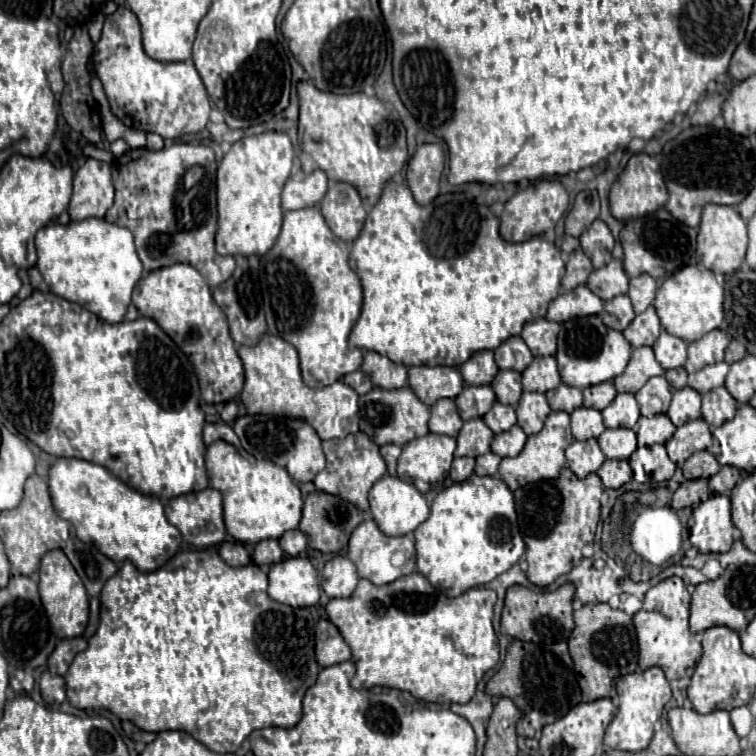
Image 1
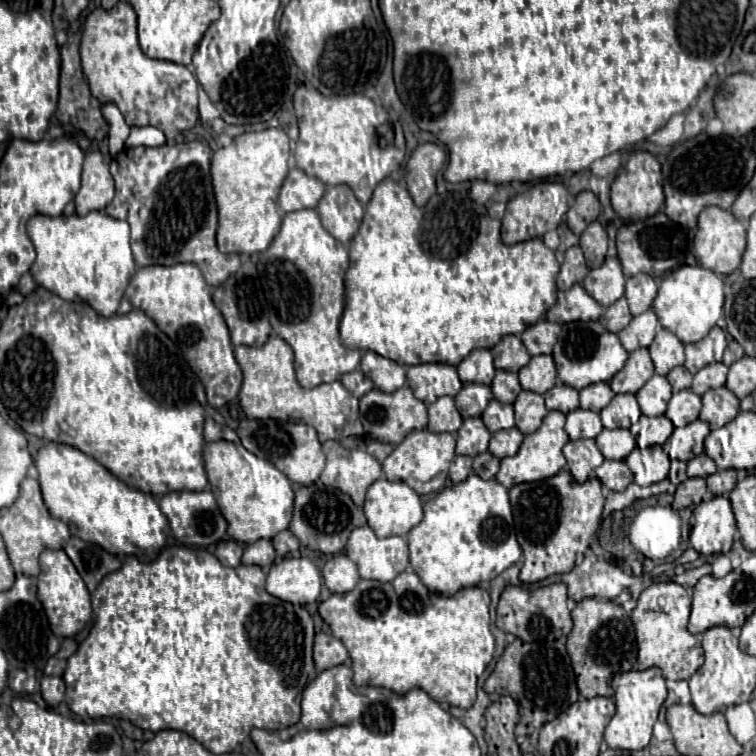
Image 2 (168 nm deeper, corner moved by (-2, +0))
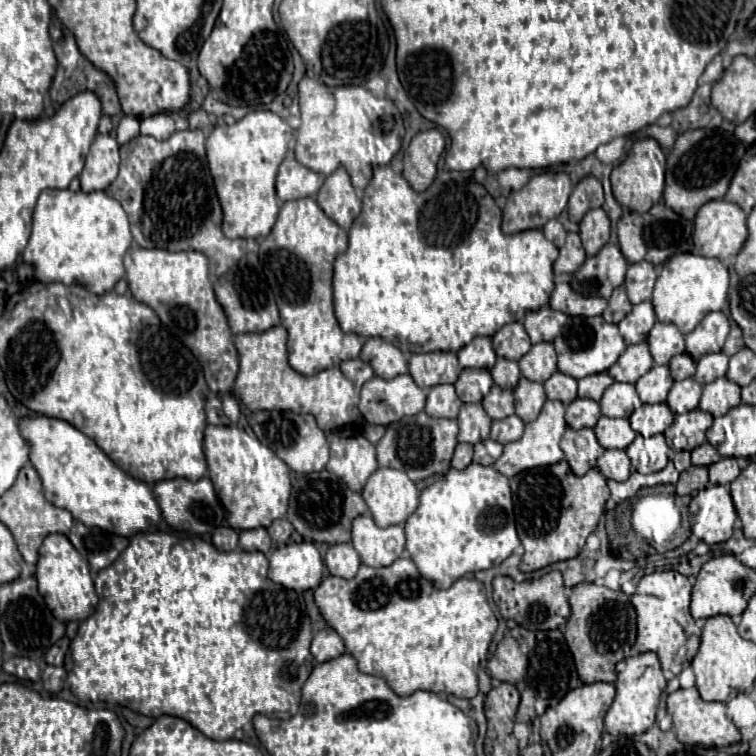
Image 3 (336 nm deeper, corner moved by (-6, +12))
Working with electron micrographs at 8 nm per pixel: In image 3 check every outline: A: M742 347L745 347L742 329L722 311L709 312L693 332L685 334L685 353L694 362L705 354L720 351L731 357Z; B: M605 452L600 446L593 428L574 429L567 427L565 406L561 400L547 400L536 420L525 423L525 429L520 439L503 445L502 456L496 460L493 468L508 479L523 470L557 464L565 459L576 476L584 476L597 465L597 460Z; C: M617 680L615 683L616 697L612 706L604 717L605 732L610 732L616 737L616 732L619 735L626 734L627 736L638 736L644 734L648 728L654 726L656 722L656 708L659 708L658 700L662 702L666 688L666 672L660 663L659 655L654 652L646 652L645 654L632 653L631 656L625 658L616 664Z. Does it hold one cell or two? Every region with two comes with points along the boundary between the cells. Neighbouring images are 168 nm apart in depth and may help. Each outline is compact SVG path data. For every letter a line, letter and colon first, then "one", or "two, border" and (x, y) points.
A: two, border (730, 320), (728, 334), (723, 340), (721, 351)
B: two, border (566, 426), (559, 441), (565, 458)
C: one

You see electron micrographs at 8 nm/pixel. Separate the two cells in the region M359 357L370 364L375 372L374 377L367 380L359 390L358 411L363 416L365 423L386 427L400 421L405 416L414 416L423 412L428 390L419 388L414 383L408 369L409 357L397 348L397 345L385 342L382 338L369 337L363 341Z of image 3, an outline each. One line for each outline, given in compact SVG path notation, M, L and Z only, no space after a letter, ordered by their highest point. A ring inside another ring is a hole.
M382 338L364 339L359 357L370 364L375 376L380 378L391 379L409 373L408 355L397 348L397 345L385 342Z
M409 373L391 379L384 379L374 375L359 390L358 411L363 416L365 423L386 427L400 421L405 416L414 416L423 412L426 406L427 393L428 390L419 388L414 383L414 379Z

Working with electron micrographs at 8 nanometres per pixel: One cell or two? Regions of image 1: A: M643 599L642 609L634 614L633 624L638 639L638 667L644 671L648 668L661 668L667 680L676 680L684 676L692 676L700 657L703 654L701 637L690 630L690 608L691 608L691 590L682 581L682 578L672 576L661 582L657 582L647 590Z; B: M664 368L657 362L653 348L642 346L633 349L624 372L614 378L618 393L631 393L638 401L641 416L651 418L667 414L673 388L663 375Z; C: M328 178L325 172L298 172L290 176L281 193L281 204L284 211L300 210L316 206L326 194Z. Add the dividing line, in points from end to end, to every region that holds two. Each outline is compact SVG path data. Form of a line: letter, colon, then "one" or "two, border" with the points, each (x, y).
A: one
B: two, border (663, 375), (651, 377), (634, 394)
C: one

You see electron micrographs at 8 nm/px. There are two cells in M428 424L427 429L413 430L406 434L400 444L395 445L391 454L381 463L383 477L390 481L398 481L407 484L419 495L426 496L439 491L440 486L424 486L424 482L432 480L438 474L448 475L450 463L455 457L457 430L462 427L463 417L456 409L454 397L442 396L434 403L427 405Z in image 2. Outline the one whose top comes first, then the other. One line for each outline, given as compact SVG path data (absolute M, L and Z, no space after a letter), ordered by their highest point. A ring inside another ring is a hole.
M442 396L434 403L427 405L428 424L427 430L434 433L448 432L456 435L457 430L462 427L463 417L456 409L454 397Z
M427 429L413 430L406 434L400 444L395 445L391 454L381 463L383 477L390 481L398 481L407 484L419 495L426 496L439 491L440 486L424 486L424 482L432 480L438 474L448 475L450 463L454 460L456 448L455 435L448 432L434 433Z

